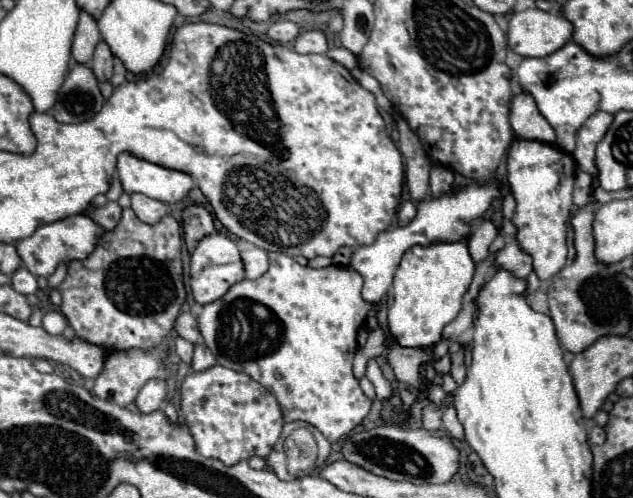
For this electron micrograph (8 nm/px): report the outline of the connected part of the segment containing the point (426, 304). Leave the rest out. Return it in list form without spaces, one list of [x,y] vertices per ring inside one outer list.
[[[466,238],[458,242],[412,246],[394,276],[394,304],[388,310],[392,338],[402,346],[430,346],[440,342],[442,328],[452,322],[462,308],[462,296],[472,282],[474,268]]]

